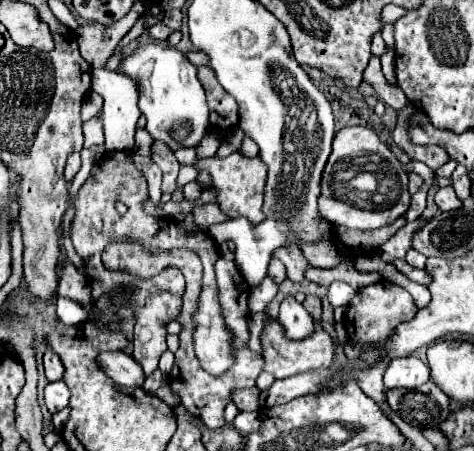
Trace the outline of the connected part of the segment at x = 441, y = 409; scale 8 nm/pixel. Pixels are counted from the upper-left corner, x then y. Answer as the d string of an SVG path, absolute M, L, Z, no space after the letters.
M426 382L414 390L386 390L386 400L398 416L418 430L438 428L450 414L450 398L434 382Z

